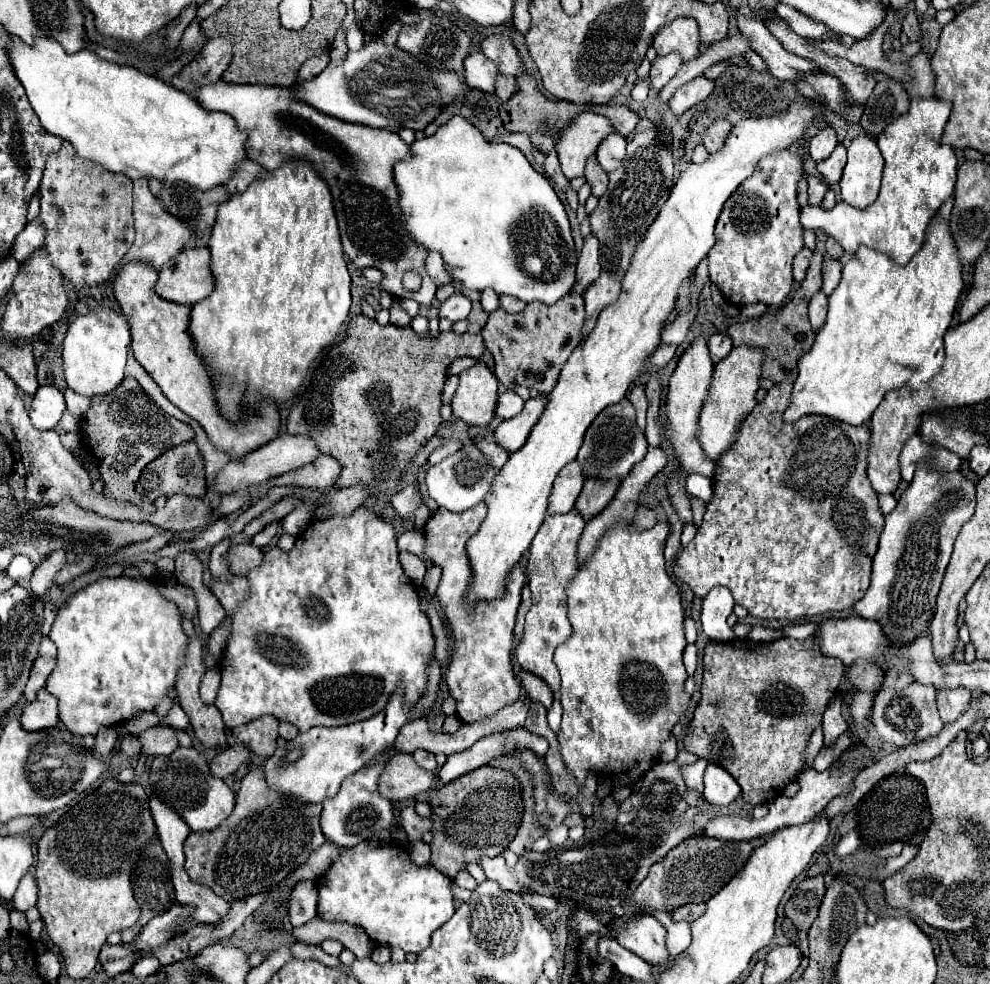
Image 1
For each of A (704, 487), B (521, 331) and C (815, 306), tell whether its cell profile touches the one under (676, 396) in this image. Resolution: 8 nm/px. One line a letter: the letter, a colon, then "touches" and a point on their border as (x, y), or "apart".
A: touches (699, 474)
B: apart
C: apart

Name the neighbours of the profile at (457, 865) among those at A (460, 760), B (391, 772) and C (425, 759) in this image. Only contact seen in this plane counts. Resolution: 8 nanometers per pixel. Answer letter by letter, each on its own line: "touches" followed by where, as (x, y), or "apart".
A: touches (463, 774)
B: touches (431, 788)
C: apart

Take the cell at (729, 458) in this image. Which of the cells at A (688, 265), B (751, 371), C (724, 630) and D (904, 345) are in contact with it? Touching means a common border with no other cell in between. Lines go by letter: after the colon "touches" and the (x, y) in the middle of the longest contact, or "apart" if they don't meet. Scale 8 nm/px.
A: apart
B: touches (739, 432)
C: touches (722, 586)
D: touches (815, 414)

